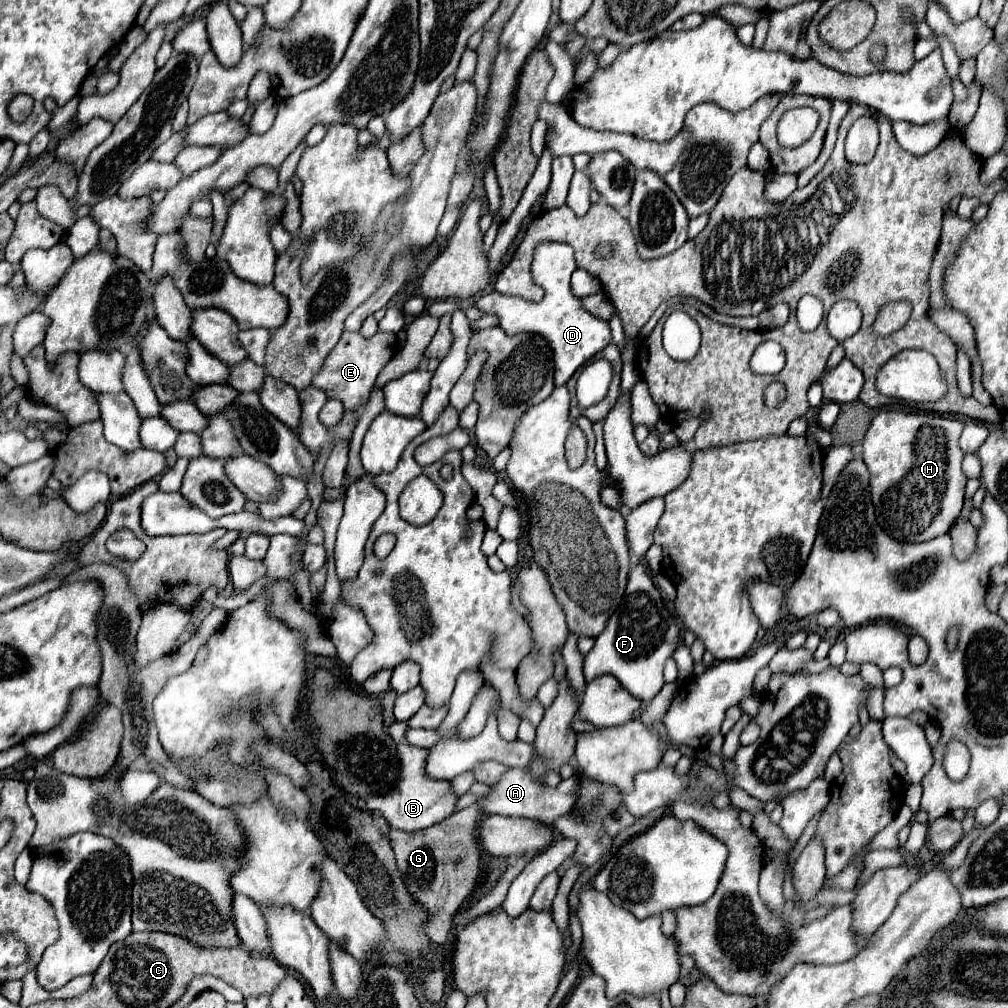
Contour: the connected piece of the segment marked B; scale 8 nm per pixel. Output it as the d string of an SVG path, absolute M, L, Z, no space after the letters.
M406 743L396 745L398 759L400 759L400 771L392 785L382 795L370 795L366 797L366 809L368 811L380 811L388 825L392 829L400 831L420 831L430 825L440 823L448 815L454 813L454 805L458 801L456 795L452 795L448 781L432 781L424 775L424 761L426 761L426 749L420 747L408 747Z

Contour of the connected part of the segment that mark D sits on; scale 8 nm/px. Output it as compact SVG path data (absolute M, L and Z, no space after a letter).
M542 243L534 251L532 275L536 283L544 289L544 299L540 303L526 301L522 297L502 295L498 291L488 291L474 301L474 307L484 315L496 315L498 327L506 331L508 337L518 333L540 335L554 355L554 385L562 387L574 375L574 371L584 365L590 357L602 351L610 343L610 327L596 315L590 315L580 307L580 299L570 291L570 275L576 269L574 251L566 243Z

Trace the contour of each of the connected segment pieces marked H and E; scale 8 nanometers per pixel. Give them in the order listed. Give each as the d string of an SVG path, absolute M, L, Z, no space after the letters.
M880 411L864 437L864 463L870 471L870 493L876 509L878 525L896 541L924 543L948 533L956 517L960 515L964 501L966 475L962 473L962 451L958 437L964 429L960 419L936 413L904 413L904 411Z
M344 331L340 341L336 343L336 347L328 353L320 373L314 375L312 385L322 389L328 395L328 399L340 399L344 409L360 407L368 401L368 391L372 389L372 383L376 381L376 375L394 357L394 351L396 351L394 333L378 331L374 337L364 339L360 333Z

